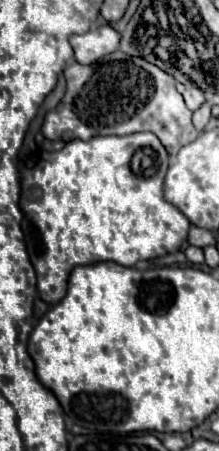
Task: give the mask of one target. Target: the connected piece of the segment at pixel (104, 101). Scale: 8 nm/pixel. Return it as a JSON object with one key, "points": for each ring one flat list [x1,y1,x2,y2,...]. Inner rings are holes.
{"points":[[116,50,88,66,72,62,66,66,64,76,68,88,56,110,60,122,66,124,62,134,66,142,90,140,94,136,154,132,174,158,182,146,190,144,198,136,198,130,192,124,192,112,176,90,176,80,144,58,132,58,122,50]]}

